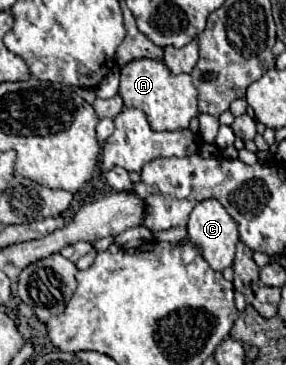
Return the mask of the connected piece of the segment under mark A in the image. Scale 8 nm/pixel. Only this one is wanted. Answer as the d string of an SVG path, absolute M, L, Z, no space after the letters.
M139 58L131 60L121 68L121 86L119 94L125 106L143 108L151 128L165 132L165 130L183 130L189 126L191 118L199 114L197 110L197 90L191 82L189 74L171 74L163 60Z

